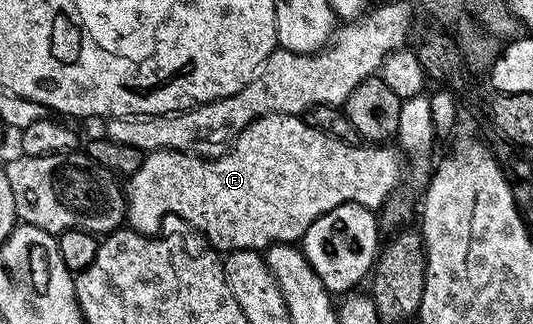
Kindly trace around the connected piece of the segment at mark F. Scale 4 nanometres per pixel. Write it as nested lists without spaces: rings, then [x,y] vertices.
[[[265,115],[249,123],[229,150],[217,157],[203,157],[188,151],[150,151],[140,169],[129,176],[125,188],[128,204],[125,222],[142,235],[157,236],[158,222],[165,215],[175,215],[191,223],[194,226],[191,228],[219,253],[265,249],[276,243],[297,244],[321,215],[340,205],[355,203],[371,209],[386,206],[402,179],[403,156],[391,147],[346,142],[311,127],[297,115]]]

